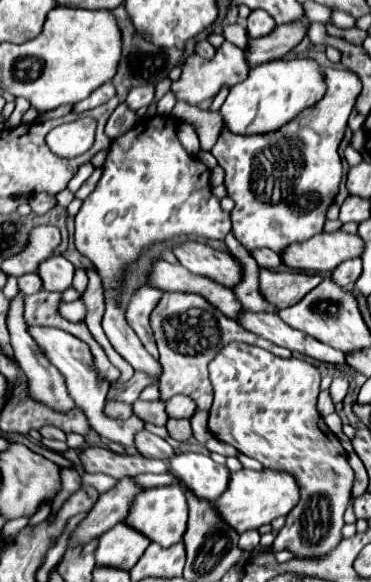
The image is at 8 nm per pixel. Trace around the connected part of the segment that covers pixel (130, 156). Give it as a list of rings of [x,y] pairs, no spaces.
[[[155,116],[113,140],[103,164],[103,176],[75,216],[75,246],[94,263],[102,280],[106,303],[102,328],[113,348],[135,370],[157,376],[159,362],[141,346],[125,320],[125,310],[115,302],[125,268],[137,264],[141,254],[155,244],[179,236],[223,240],[229,230],[229,214],[223,212],[219,198],[211,192],[209,168],[183,148],[177,138],[175,118]]]

